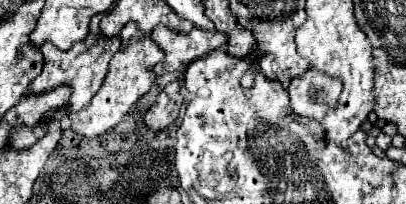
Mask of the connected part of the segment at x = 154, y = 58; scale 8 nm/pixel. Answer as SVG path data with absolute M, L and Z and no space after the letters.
M132 22L124 26L120 36L122 36L122 48L110 60L110 68L108 68L108 74L106 74L100 90L90 100L88 108L84 108L82 112L70 114L72 130L78 132L80 136L92 138L92 136L100 136L106 130L114 128L120 122L120 118L130 110L130 106L134 102L138 102L138 98L142 98L156 80L154 66L164 58L162 48L158 48L158 44L154 44L154 40L150 36L142 34L138 24L132 24Z

